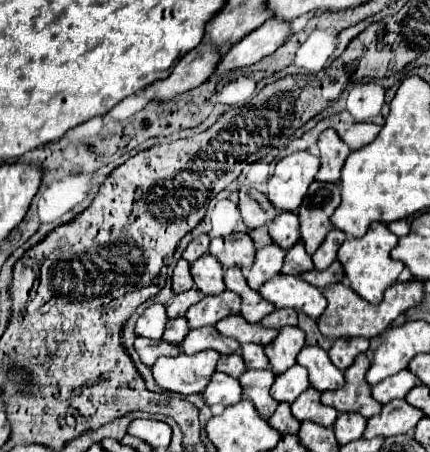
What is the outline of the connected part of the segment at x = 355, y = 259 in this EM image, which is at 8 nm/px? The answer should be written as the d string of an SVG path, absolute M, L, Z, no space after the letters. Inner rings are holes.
M370 224L366 236L358 240L348 238L338 250L338 262L342 264L346 278L350 280L350 288L370 304L378 304L382 300L382 292L390 284L394 284L398 274L404 270L402 262L396 262L390 258L390 250L394 248L396 242L398 238L386 228L386 224Z

